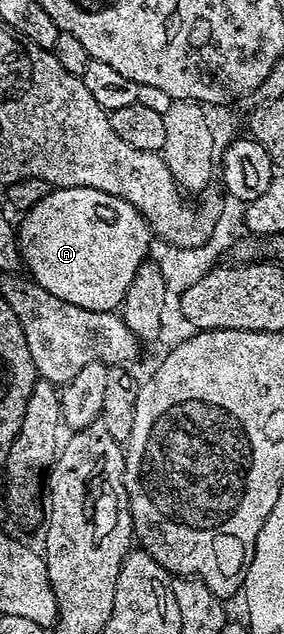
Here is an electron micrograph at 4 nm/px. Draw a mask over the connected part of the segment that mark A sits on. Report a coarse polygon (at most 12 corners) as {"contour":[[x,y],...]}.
{"contour":[[52,187],[17,224],[30,279],[122,305],[153,241],[105,190]]}

